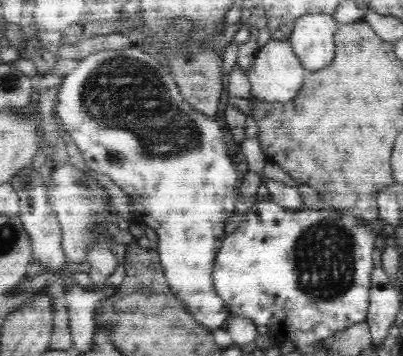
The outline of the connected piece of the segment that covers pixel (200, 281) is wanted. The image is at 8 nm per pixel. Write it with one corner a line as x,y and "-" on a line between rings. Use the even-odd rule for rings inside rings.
136,46
118,50
96,51
83,58
82,62
76,66
76,70
70,76
66,76
64,82
59,84
56,112
59,120
62,121
63,127
71,135
71,139
76,143
78,149
80,149
88,166
96,172
106,174
106,176
113,180
116,186
124,190
129,196
130,202
135,205
136,218
140,218
144,226
152,228
158,234
157,253
160,254
160,262
167,277
168,285
170,285
176,297
181,299
182,305
186,305
188,313
192,314
202,326
205,326
210,331
223,328
224,322
231,314
225,308
224,301
218,296
216,289
213,288
212,274
217,251
220,250
221,242
227,236
227,232
224,230
226,220
235,212
236,184
238,184
239,180
234,168
234,160
230,156
226,143
224,143
222,127
218,125
216,119
202,114
200,111
193,110
190,104
182,98
172,73
164,68
153,51

